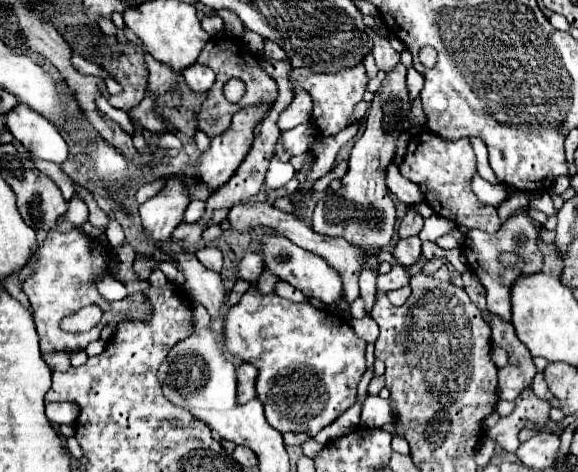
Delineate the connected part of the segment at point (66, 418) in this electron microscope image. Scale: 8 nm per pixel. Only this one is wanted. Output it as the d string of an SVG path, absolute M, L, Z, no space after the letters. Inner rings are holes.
M50 402L50 404L46 404L46 418L56 426L76 422L78 414L80 414L78 406L70 404L70 402Z

